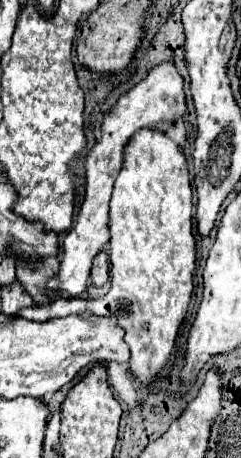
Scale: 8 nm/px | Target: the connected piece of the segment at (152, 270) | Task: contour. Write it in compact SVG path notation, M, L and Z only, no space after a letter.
M138 130L124 146L124 162L110 198L108 228L112 288L106 296L80 302L60 298L48 306L24 308L16 316L42 322L86 310L98 316L116 314L130 346L130 368L140 382L150 384L174 354L174 340L194 290L192 272L196 266L188 162L182 148L164 132Z

